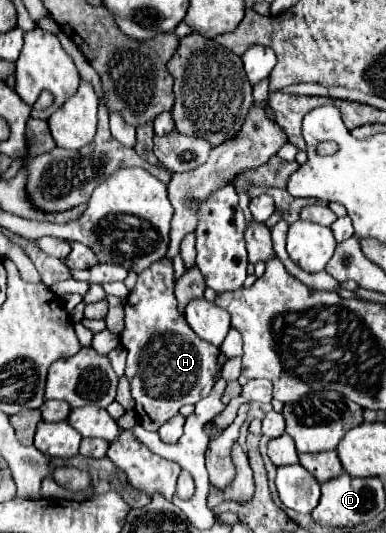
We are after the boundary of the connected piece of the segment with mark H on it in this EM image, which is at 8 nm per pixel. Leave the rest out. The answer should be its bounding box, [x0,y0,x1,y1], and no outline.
[121,258,221,430]

